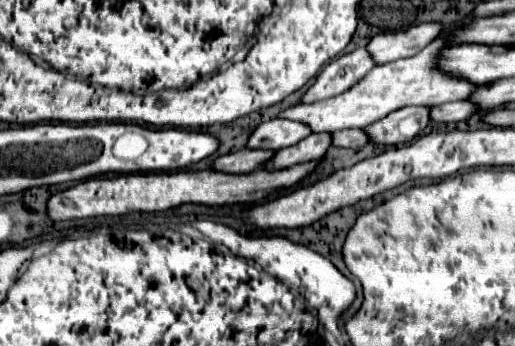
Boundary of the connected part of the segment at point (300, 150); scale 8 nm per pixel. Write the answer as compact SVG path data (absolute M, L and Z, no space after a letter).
M312 133L306 139L302 139L298 145L280 149L274 159L264 165L268 169L284 169L296 163L304 163L304 161L312 161L312 159L320 159L324 157L324 153L332 147L332 135L330 133Z

